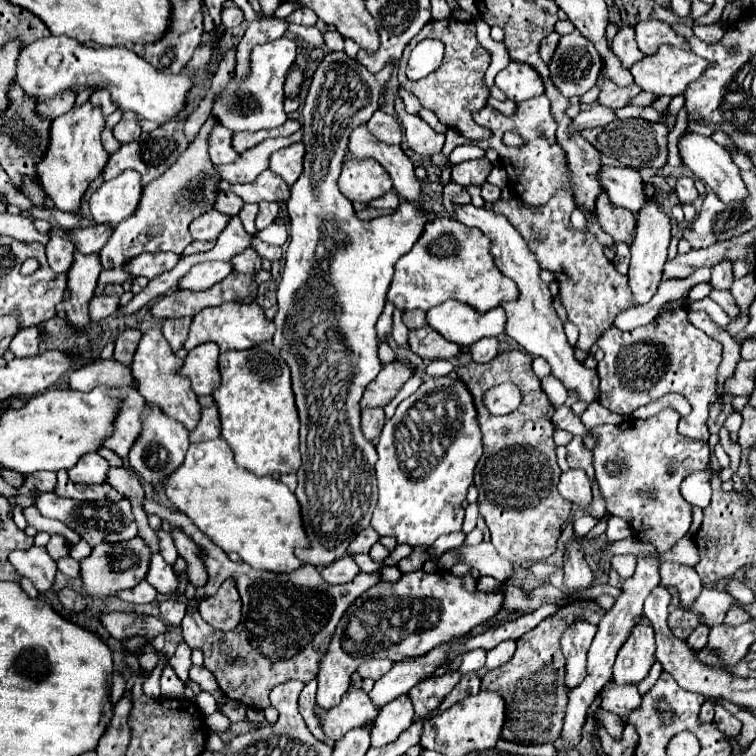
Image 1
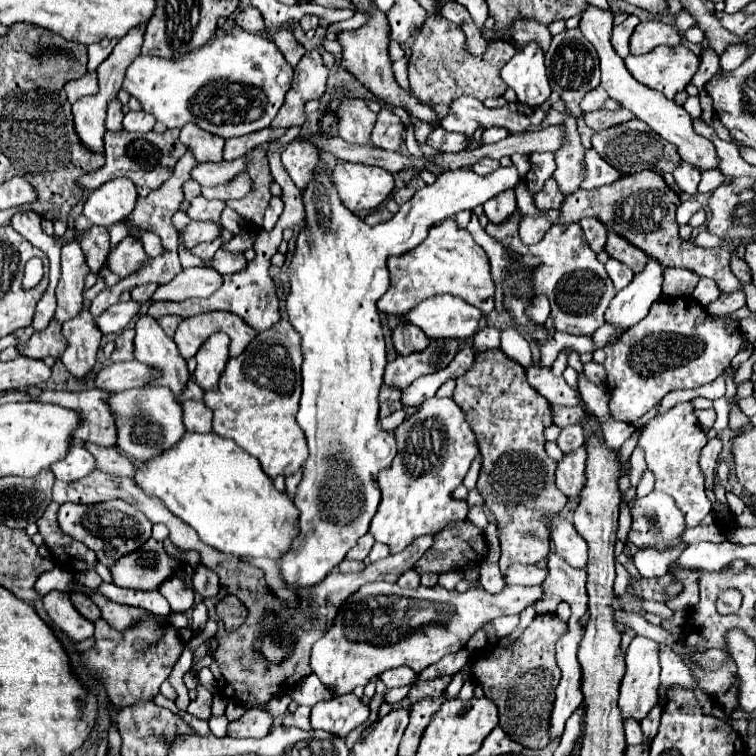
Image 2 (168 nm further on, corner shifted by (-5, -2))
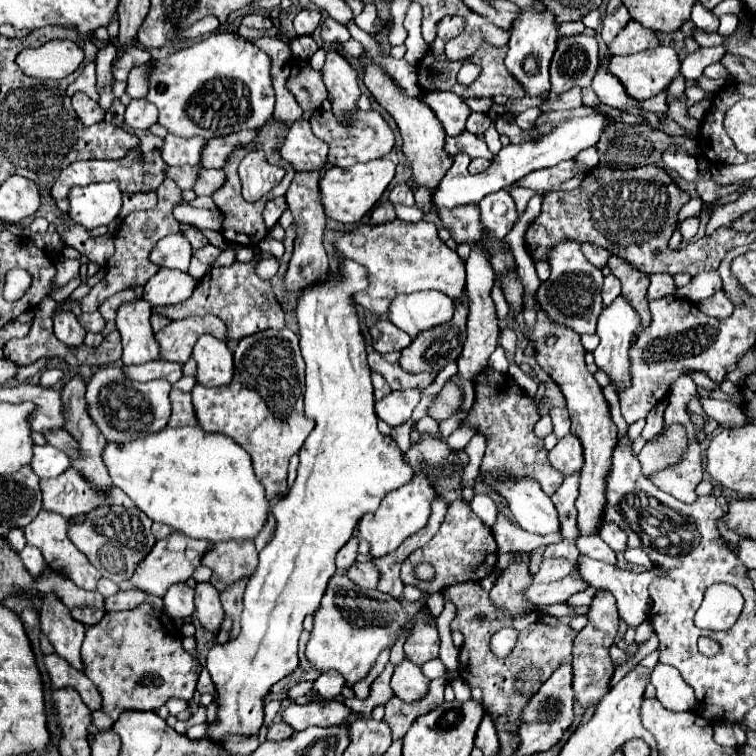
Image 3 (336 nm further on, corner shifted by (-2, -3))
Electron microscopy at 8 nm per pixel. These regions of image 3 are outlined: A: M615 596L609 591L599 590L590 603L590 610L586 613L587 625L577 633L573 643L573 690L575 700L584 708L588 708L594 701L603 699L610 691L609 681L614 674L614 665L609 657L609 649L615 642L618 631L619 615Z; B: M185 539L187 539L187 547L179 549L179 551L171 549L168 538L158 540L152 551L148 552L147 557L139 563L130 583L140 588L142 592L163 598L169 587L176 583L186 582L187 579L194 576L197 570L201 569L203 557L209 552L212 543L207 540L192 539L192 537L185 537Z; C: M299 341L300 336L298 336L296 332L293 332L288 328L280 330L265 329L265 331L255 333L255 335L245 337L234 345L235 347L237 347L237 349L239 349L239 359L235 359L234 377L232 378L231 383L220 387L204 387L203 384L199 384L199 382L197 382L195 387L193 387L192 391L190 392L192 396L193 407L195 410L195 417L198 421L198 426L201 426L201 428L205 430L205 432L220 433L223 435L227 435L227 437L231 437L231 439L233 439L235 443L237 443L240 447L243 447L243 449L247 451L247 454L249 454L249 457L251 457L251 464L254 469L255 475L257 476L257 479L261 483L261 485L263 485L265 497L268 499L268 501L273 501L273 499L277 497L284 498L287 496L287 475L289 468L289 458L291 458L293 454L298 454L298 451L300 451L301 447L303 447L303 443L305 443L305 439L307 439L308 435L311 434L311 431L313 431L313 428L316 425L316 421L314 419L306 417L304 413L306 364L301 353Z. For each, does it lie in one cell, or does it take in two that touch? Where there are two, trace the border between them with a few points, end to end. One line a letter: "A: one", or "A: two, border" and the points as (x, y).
A: one
B: one
C: one

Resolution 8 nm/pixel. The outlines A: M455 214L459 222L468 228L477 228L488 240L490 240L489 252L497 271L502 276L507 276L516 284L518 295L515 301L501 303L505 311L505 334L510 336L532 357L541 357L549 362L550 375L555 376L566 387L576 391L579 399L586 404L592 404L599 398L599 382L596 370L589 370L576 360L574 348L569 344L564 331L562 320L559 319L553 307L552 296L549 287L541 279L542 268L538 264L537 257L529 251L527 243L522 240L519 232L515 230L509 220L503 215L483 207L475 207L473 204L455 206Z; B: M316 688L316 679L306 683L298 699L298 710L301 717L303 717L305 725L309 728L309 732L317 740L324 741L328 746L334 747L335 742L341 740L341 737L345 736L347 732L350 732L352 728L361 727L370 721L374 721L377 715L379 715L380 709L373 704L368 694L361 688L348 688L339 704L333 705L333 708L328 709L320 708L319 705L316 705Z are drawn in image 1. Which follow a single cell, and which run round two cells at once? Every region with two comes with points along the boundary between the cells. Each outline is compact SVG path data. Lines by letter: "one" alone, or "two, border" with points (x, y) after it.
A: one
B: two, border (315, 704), (313, 713), (318, 719), (321, 730), (328, 738), (335, 741)

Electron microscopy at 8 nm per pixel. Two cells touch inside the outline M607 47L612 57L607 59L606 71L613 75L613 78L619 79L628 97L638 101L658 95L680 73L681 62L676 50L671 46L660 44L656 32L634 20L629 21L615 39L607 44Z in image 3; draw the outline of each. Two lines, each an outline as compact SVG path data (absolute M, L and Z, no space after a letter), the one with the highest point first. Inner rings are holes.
M634 20L629 21L627 26L616 35L615 39L607 44L612 56L635 54L646 49L658 47L660 41L657 33L651 31Z
M659 44L654 49L608 58L606 71L613 75L613 78L619 79L628 97L642 101L658 95L659 92L664 91L670 85L675 76L680 73L681 62L679 58L674 48Z

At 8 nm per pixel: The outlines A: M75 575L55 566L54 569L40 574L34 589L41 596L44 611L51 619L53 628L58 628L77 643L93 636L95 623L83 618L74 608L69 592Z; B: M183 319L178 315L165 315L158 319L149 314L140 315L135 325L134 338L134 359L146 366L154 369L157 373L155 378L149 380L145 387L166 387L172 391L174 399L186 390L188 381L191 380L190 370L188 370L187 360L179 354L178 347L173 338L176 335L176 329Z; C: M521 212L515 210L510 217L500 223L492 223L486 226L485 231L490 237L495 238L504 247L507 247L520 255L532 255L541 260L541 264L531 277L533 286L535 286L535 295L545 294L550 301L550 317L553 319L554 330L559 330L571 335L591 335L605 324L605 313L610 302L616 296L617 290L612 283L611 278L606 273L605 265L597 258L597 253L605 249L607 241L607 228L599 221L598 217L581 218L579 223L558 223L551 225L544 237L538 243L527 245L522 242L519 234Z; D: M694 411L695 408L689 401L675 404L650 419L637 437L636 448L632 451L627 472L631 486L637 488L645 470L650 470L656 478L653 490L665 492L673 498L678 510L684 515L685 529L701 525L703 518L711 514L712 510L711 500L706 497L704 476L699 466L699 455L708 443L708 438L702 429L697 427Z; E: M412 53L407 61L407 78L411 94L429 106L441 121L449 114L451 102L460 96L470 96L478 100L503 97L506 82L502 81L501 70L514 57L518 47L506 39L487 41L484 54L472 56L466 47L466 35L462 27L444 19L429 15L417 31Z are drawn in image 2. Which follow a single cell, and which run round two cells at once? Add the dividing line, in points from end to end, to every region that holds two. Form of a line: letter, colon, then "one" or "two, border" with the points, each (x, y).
A: two, border (68, 593), (52, 589), (41, 597)
B: two, border (157, 319), (161, 329), (172, 339)
C: two, border (579, 222), (586, 243), (596, 253)
D: two, border (636, 446), (645, 455), (644, 460), (647, 468)
E: one

